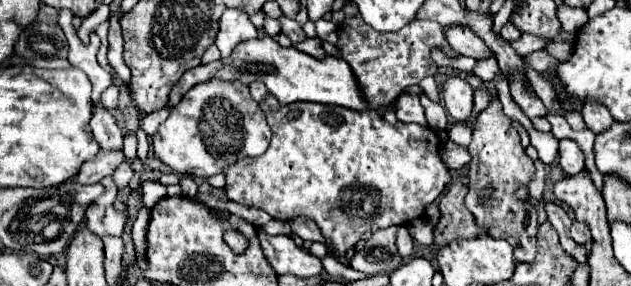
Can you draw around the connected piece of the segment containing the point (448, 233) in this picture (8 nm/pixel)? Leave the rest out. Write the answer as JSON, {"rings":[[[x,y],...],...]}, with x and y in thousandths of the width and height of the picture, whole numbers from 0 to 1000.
{"rings":[[[719,633],[697,682],[694,731],[700,745],[700,766],[688,794],[688,850],[694,864],[707,857],[710,843],[716,850],[723,836],[751,836],[770,815],[770,801],[758,801],[748,745],[742,745],[742,731],[735,724],[739,661],[742,661],[739,640]]]}

